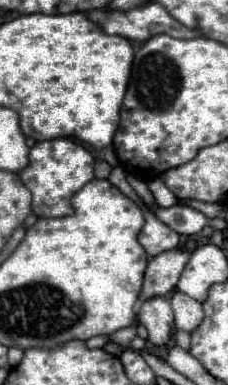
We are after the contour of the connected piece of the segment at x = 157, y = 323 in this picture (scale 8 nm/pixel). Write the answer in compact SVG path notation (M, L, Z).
M151 298L143 302L139 312L139 322L149 330L149 342L155 346L165 346L173 330L173 310L167 298Z

